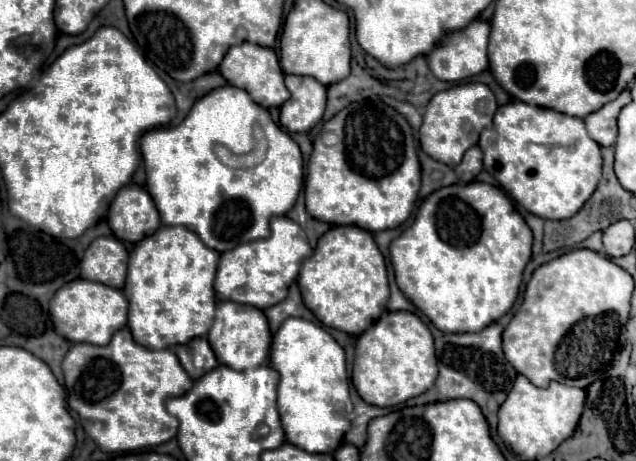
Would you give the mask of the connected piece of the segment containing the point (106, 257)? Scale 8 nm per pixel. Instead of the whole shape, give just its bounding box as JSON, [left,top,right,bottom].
[81,237,127,289]

